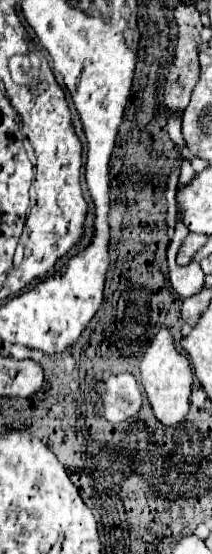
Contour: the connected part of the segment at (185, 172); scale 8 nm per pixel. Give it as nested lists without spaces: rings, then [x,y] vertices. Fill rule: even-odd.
[[[186,159],[186,161],[182,163],[182,167],[180,167],[180,179],[178,179],[178,187],[180,187],[180,189],[184,189],[184,187],[186,187],[186,183],[190,183],[190,181],[194,179],[194,175],[196,175],[196,171],[192,169],[190,161]]]

